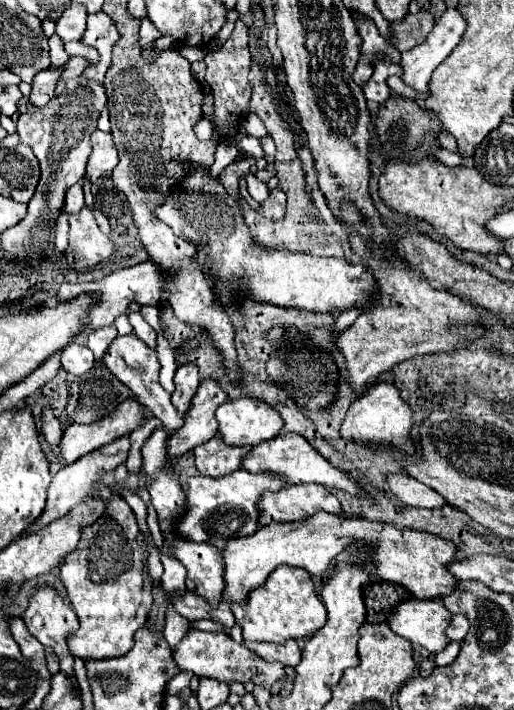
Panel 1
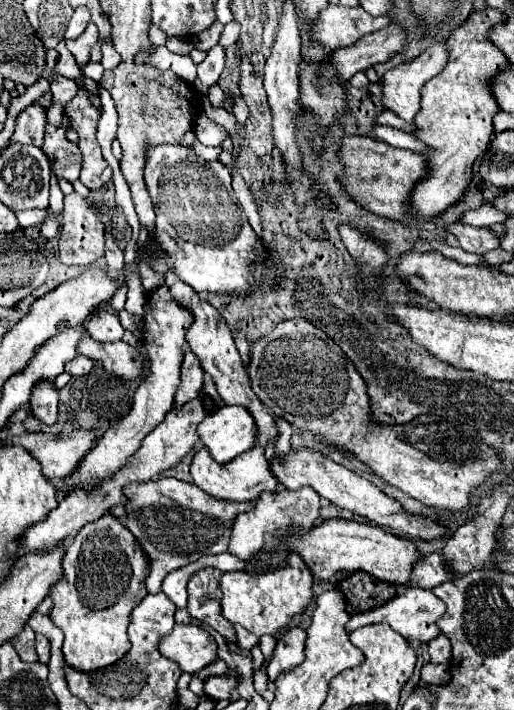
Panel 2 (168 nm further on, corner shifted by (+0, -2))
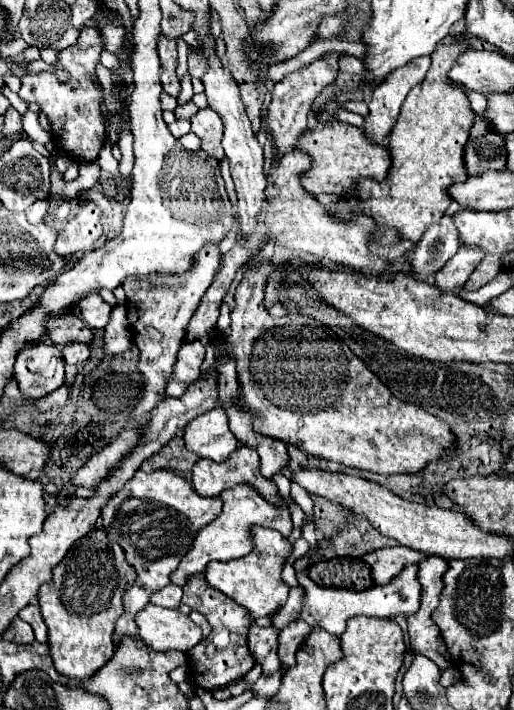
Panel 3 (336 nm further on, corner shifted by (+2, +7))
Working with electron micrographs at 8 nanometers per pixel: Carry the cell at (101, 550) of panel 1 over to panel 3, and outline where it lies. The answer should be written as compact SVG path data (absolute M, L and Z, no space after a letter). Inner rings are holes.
M94 528L80 538L54 568L54 576L38 592L40 612L48 626L48 646L54 666L68 678L88 678L100 670L114 654L112 632L124 610L122 594L136 580L136 570L128 566L124 550L108 542L104 528Z

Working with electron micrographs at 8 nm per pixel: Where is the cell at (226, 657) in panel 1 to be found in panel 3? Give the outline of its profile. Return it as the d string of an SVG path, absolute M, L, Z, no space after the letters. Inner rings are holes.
M148 604L136 614L138 636L152 650L188 652L200 642L200 628L180 610Z

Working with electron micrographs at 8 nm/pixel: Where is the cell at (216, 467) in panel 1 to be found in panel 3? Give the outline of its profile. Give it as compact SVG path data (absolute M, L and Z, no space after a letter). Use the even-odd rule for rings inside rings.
M240 446L236 452L230 454L228 460L224 460L224 462L220 462L220 464L216 464L216 462L212 462L212 460L208 460L208 458L198 458L198 462L196 462L194 468L192 468L192 474L194 474L192 486L194 486L196 492L202 494L202 496L218 496L218 494L222 494L224 490L228 490L228 488L232 488L232 486L236 486L236 484L252 484L254 488L258 488L258 492L260 492L266 500L270 500L270 502L276 502L276 500L278 500L278 496L276 496L276 494L278 494L276 484L260 474L260 458L258 458L256 450L252 450L252 448L248 448L248 446Z

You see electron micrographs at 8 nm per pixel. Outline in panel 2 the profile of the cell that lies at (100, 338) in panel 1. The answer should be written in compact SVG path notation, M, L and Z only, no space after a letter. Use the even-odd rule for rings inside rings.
M94 311L90 315L90 319L86 321L84 329L96 341L118 341L124 335L124 329L122 329L118 317L114 317L108 311Z

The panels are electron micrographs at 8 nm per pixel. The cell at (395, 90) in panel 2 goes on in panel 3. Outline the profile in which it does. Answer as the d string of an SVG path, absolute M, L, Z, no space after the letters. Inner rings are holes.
M416 58L408 62L408 66L396 68L388 78L384 78L372 92L372 100L368 102L370 114L364 122L364 132L372 142L384 142L390 134L396 118L400 114L400 106L416 84L420 84L430 68L430 58Z

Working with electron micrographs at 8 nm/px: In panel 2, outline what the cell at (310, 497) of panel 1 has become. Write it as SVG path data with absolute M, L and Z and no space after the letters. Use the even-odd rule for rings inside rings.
M302 487L298 491L282 489L276 493L262 493L250 511L236 515L236 519L232 521L228 553L238 557L240 561L248 561L252 555L256 555L258 551L264 549L264 535L268 535L268 533L286 535L286 531L292 533L294 529L308 531L316 523L318 513L320 513L320 497L316 495L316 491L312 491L308 487Z

